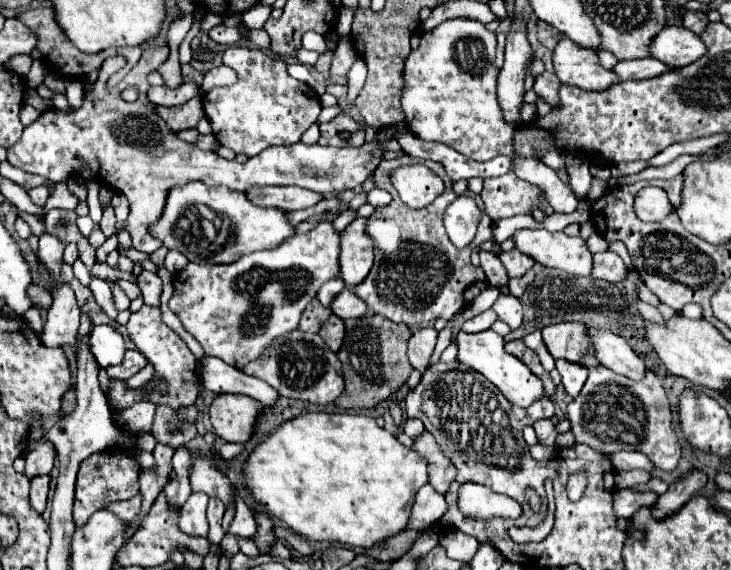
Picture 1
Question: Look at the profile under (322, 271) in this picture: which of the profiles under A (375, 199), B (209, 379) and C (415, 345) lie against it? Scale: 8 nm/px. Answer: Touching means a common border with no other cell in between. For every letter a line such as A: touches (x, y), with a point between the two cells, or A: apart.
A: apart
B: touches (224, 361)
C: apart

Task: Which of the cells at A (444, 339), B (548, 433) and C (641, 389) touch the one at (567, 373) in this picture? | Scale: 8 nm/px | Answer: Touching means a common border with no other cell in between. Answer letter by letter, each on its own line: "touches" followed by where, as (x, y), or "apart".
A: apart
B: apart
C: touches (583, 384)

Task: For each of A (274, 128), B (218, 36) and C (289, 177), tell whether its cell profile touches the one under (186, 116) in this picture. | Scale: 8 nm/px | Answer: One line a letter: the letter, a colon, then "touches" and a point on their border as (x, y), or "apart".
A: touches (202, 106)
B: apart
C: touches (165, 120)

